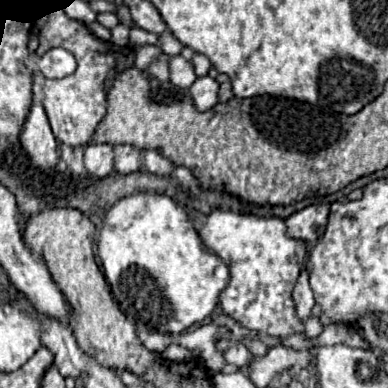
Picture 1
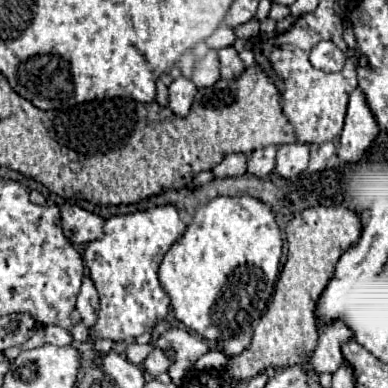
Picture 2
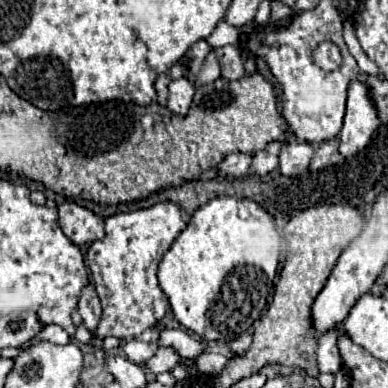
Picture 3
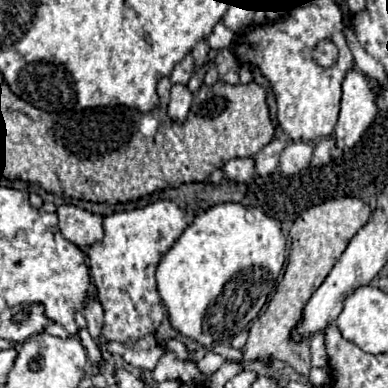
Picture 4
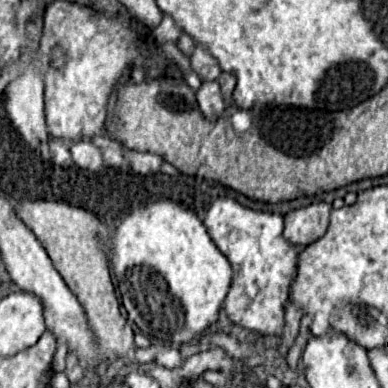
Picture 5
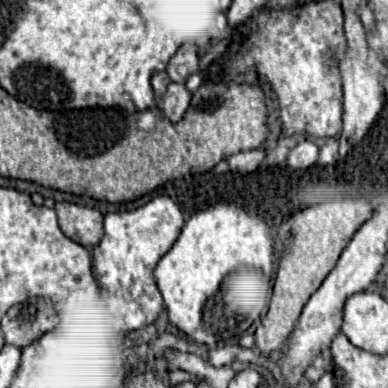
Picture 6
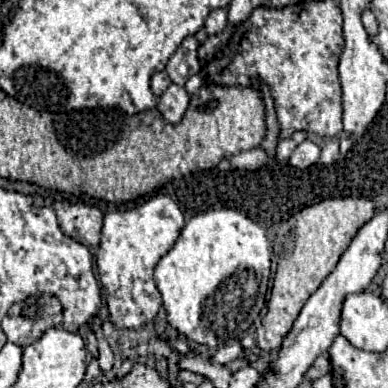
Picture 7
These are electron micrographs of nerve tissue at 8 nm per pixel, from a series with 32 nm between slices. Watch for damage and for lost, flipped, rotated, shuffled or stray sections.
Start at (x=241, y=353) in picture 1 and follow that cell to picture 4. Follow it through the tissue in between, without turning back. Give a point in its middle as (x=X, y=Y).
(x=320, y=236)

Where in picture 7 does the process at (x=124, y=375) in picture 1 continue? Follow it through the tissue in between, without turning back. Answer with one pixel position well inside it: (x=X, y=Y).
(x=243, y=382)

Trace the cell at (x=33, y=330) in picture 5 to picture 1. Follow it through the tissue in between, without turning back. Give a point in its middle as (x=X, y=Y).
(x=9, y=338)

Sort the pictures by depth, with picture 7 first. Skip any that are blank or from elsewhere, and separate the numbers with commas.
7, 6, 5, 4, 3, 2, 1

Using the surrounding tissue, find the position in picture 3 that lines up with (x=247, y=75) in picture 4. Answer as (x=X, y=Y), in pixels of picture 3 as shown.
(x=252, y=71)

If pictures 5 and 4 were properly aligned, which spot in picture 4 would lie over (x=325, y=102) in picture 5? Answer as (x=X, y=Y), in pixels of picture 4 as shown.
(x=64, y=104)

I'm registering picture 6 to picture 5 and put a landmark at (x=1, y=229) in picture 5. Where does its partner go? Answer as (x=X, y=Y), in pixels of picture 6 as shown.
(x=386, y=229)

